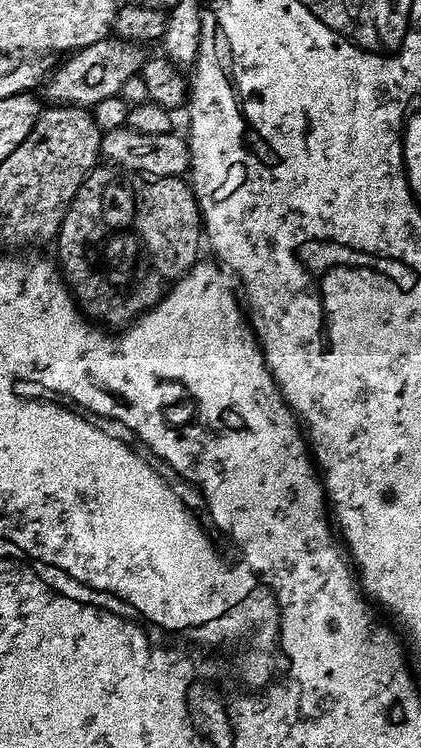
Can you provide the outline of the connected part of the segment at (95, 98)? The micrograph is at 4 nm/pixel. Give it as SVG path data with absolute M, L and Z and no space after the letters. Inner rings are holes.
M105 38L94 42L85 48L78 48L67 57L65 64L60 64L47 73L46 79L42 85L43 99L56 106L71 106L74 108L86 108L92 110L98 102L111 96L119 96L122 86L125 85L128 78L137 75L150 55L149 49L140 42L129 42L119 38Z

